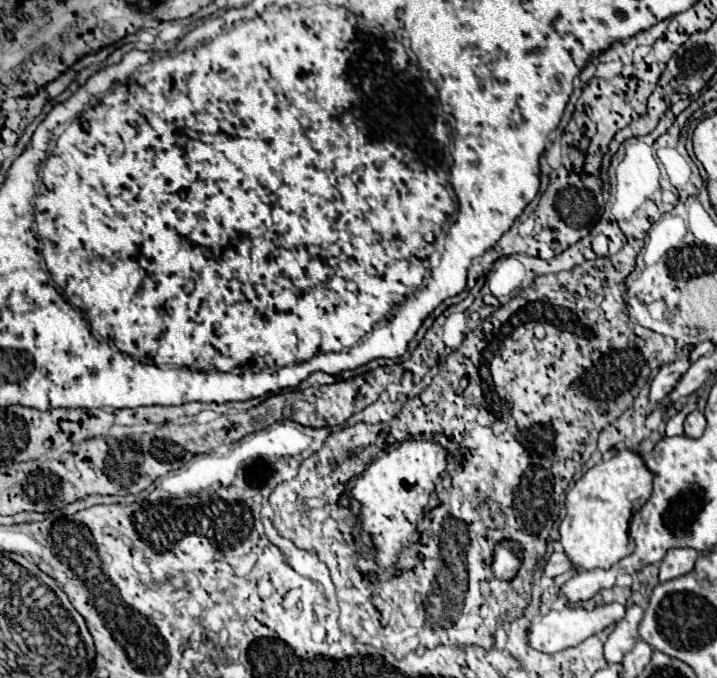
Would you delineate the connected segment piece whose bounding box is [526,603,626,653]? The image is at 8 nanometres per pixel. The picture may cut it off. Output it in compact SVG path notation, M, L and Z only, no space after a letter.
M610 603L610 605L602 605L596 607L592 611L586 611L582 607L564 607L560 611L548 611L546 615L540 615L534 619L534 623L526 629L528 635L528 645L536 651L544 651L544 653L556 653L562 651L566 647L574 647L580 641L584 641L590 635L600 633L602 629L606 629L612 623L618 623L622 617L626 615L626 607L620 603Z

